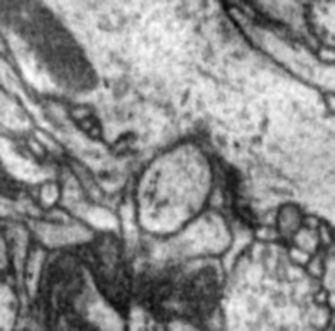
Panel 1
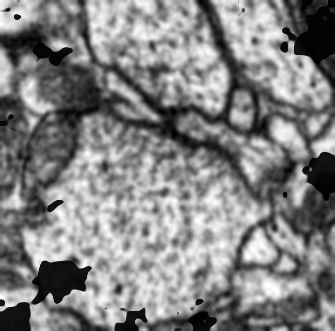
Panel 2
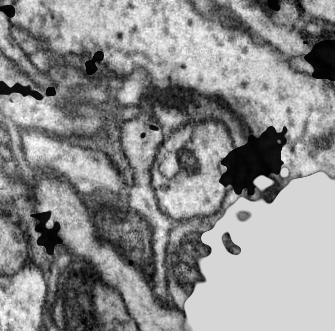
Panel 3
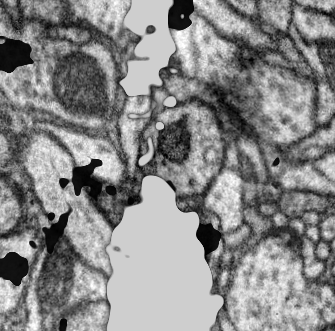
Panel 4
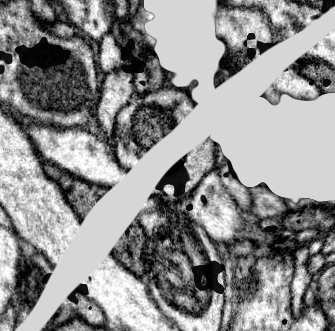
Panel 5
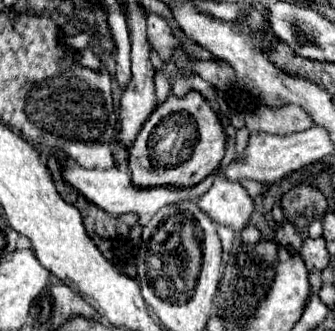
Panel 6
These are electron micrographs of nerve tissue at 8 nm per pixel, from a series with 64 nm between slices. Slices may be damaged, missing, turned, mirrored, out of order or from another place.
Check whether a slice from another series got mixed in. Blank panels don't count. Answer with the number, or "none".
2

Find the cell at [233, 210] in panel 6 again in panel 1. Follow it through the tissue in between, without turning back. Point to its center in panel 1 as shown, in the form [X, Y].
[209, 234]

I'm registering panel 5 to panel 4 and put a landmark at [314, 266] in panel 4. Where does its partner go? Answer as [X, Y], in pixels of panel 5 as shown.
[302, 278]

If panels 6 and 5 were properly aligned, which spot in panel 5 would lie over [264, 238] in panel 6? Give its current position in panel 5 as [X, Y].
[264, 248]

